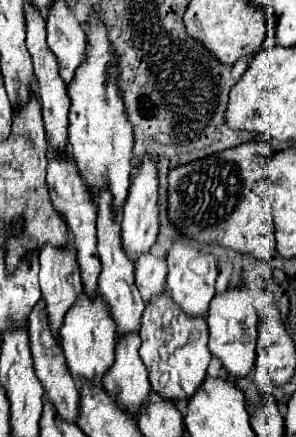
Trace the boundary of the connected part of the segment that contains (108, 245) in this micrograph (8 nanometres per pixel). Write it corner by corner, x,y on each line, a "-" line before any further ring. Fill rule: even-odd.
101,191
99,195
99,217
97,217
97,249
99,249
99,259
101,259
101,275
99,275
99,295
109,307
109,315
117,325
117,335
129,335
139,331
139,319
145,309
145,301
141,299
135,279
133,279
133,261
127,259
127,255
121,249
121,233
119,233
119,217
111,213
111,195
107,191

